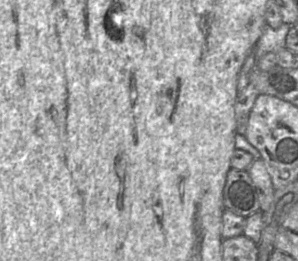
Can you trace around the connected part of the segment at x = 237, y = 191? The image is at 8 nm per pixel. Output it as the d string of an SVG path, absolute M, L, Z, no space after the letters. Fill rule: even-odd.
M230 169L223 188L225 210L247 217L259 211L256 188L246 170Z

